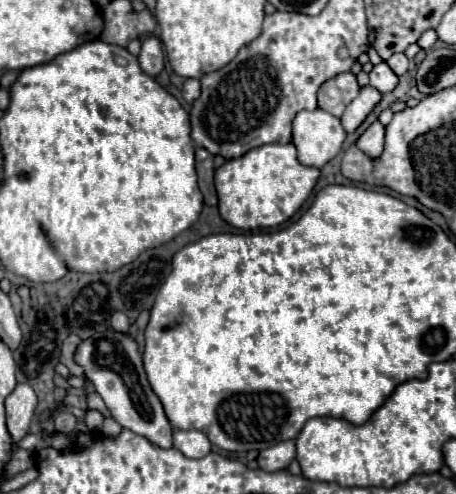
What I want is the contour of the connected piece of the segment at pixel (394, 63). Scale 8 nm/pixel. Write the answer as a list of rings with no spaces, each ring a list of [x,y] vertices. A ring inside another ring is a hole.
[[[395,53],[391,55],[391,59],[387,59],[387,65],[393,69],[395,75],[405,75],[409,67],[409,59],[405,57],[405,53]]]

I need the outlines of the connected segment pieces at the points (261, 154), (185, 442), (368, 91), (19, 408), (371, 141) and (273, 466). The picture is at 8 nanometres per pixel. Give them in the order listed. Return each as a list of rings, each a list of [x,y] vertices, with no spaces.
[[[271,143],[251,149],[239,159],[225,161],[225,165],[215,171],[219,213],[227,223],[239,229],[277,227],[299,211],[317,185],[317,179],[319,169],[301,165],[293,143]]]
[[[175,431],[173,447],[191,459],[201,459],[211,453],[211,443],[201,431]]]
[[[361,87],[359,95],[347,105],[343,117],[341,117],[341,123],[343,123],[343,129],[347,133],[353,133],[363,121],[365,117],[373,111],[373,107],[381,101],[381,93],[375,91],[373,87]]]
[[[19,383],[5,401],[7,407],[7,429],[15,443],[19,443],[31,425],[37,407],[37,395],[27,383]]]
[[[375,121],[373,125],[367,127],[367,131],[357,139],[357,147],[369,157],[377,159],[383,153],[383,137],[385,137],[385,127]]]
[[[281,441],[269,449],[263,449],[257,457],[257,463],[263,471],[281,471],[287,469],[295,459],[295,441]]]

